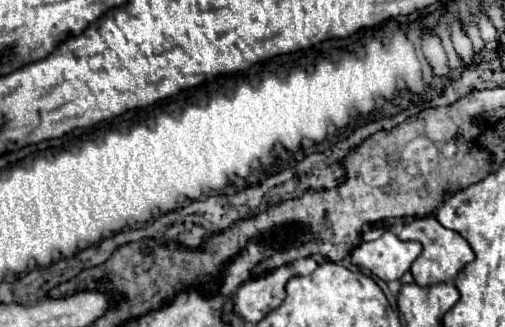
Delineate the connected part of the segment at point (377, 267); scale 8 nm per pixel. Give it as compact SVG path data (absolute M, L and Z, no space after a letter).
M385 230L373 242L361 242L351 252L351 262L355 266L367 268L371 274L383 282L401 280L401 276L411 268L413 260L421 254L419 242L403 242L393 232Z

